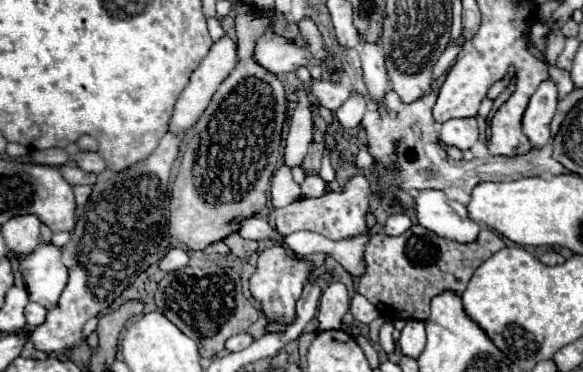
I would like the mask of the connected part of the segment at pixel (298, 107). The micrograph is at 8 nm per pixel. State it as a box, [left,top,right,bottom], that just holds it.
[286,88,312,166]

